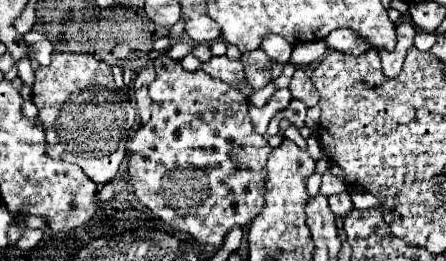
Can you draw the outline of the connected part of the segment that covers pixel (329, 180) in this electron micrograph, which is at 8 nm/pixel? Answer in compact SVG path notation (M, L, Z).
M326 171L326 173L322 175L322 189L320 189L320 191L332 191L332 195L338 195L338 193L342 193L344 189L346 189L344 181L340 181L338 177L334 177L330 171Z

